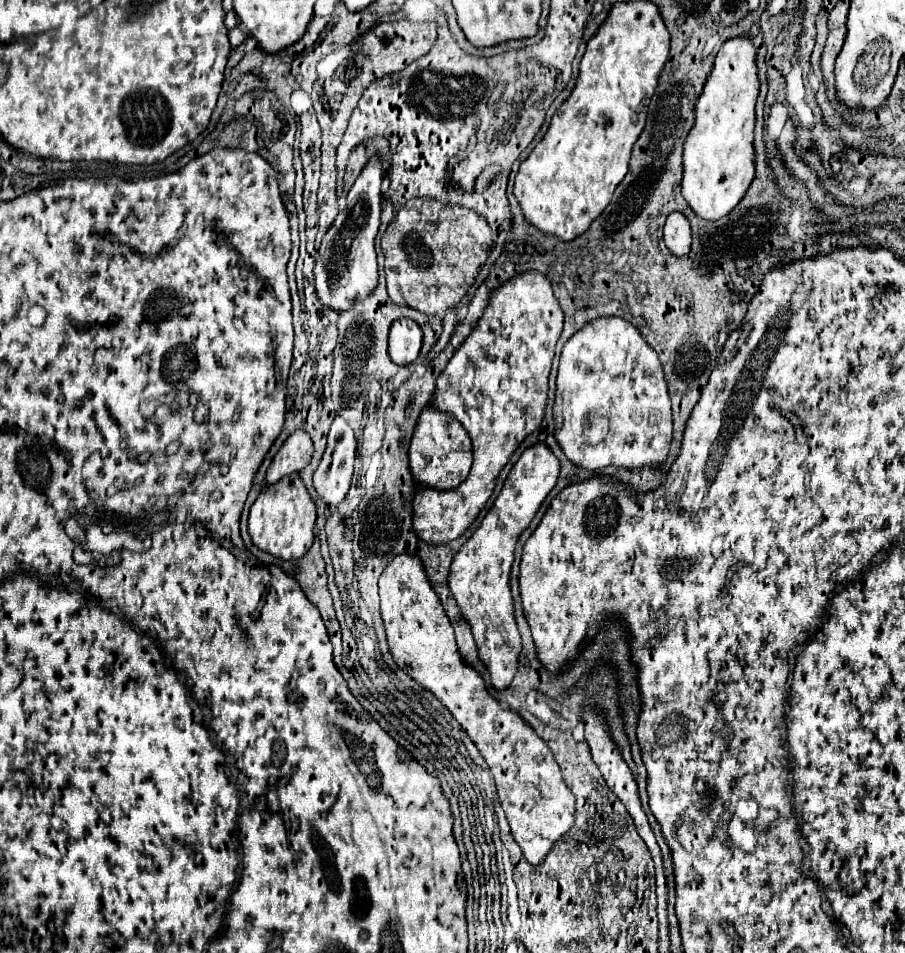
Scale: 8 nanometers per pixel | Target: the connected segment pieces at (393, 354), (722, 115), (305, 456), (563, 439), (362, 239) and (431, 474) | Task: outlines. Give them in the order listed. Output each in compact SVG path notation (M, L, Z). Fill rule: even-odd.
M398 318L390 328L388 354L400 366L412 364L422 348L422 330L412 318Z
M748 36L726 40L718 50L714 70L696 102L696 124L684 142L682 196L694 214L704 220L720 220L730 214L754 180L754 106L758 92L756 46Z
M296 430L286 438L282 448L276 452L268 472L266 472L266 482L276 484L282 476L300 472L312 458L314 444L312 438L306 434L306 430Z
M596 318L564 344L554 402L554 436L566 458L586 470L606 466L658 470L668 460L672 440L668 384L656 352L628 320Z
M370 160L354 186L346 196L346 208L338 212L336 220L324 234L316 254L314 254L314 286L318 300L338 312L346 312L356 302L370 296L378 284L378 266L374 238L380 226L380 204L382 204L382 184L384 172L378 160Z
M426 406L420 412L418 422L414 426L408 460L410 460L410 472L416 484L422 484L422 488L452 490L458 484L462 484L470 472L472 440L464 430L464 426L454 416L434 410L432 406Z

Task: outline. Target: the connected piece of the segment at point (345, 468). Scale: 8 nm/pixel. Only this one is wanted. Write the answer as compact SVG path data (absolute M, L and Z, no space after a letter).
M336 416L328 434L328 446L318 470L314 472L314 488L318 496L336 508L348 494L356 456L356 436L350 424Z

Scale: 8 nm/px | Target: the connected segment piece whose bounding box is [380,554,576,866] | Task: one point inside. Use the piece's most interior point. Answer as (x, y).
(540, 807)

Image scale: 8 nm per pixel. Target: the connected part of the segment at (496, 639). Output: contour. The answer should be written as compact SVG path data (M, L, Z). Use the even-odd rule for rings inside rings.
M538 442L530 446L514 464L502 492L494 500L494 506L482 520L480 528L458 550L450 566L450 590L472 628L478 656L490 672L490 684L494 690L506 690L510 686L518 670L518 656L522 648L508 582L514 562L514 546L518 542L518 536L532 522L548 492L556 486L558 472L560 462L552 452L548 452L546 444Z

